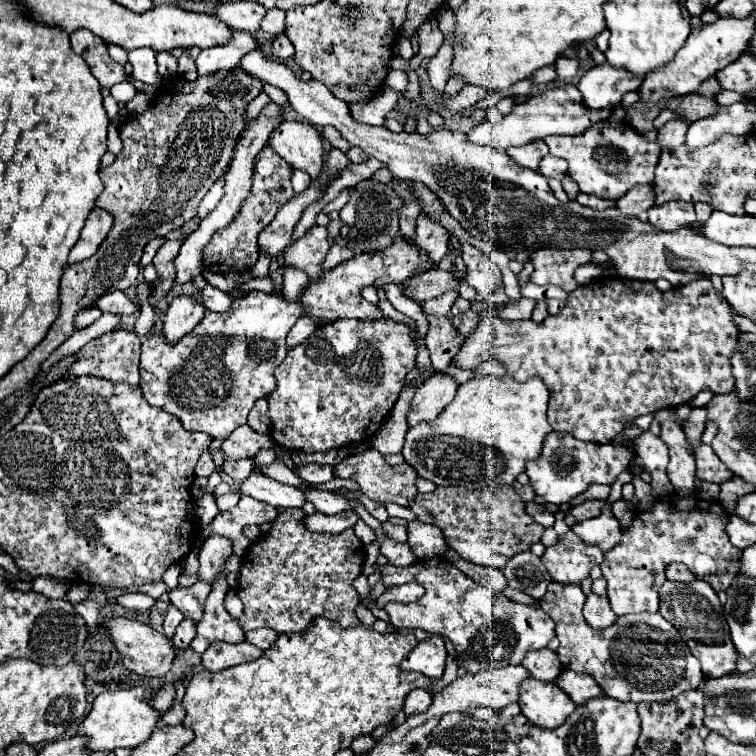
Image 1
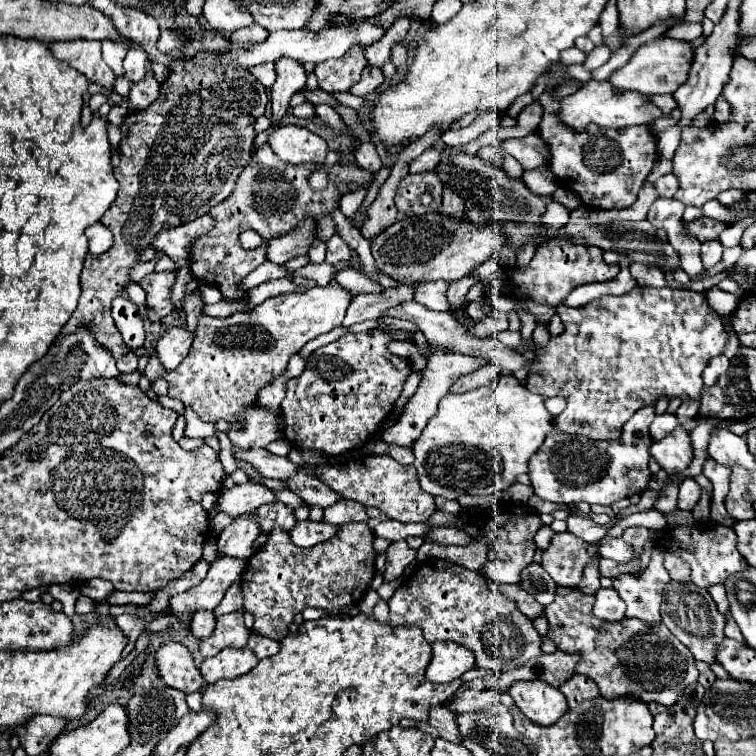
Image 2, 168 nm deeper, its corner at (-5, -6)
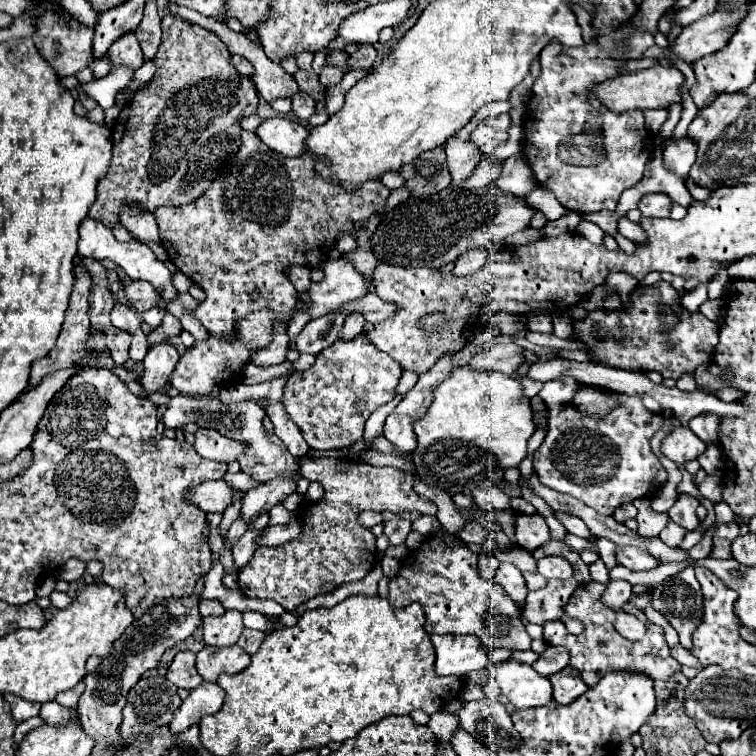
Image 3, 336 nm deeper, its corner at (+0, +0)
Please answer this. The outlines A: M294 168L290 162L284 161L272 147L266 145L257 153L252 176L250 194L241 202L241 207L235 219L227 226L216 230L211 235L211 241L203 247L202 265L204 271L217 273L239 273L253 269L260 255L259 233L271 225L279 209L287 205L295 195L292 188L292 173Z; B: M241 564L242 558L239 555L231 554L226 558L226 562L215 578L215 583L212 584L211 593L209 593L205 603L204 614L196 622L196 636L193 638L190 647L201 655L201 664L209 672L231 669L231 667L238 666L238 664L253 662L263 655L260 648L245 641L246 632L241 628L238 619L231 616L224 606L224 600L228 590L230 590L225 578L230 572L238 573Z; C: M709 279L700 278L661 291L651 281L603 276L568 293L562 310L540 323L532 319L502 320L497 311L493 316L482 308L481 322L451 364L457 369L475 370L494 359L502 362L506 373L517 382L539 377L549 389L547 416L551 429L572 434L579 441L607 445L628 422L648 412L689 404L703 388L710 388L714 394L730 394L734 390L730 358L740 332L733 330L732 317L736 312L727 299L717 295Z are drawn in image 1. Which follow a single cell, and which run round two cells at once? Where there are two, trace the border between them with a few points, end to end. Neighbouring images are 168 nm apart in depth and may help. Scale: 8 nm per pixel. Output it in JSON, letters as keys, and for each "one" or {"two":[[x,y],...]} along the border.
{"A":"one","B":{"two":[[244,641],[237,643],[221,640],[215,641],[202,655]]},"C":"one"}

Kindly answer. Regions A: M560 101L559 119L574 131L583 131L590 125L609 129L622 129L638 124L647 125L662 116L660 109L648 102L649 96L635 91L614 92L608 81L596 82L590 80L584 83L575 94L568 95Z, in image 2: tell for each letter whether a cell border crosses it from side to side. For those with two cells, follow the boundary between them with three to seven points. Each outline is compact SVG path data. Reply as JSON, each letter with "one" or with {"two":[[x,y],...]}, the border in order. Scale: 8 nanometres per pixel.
{"A":"one"}

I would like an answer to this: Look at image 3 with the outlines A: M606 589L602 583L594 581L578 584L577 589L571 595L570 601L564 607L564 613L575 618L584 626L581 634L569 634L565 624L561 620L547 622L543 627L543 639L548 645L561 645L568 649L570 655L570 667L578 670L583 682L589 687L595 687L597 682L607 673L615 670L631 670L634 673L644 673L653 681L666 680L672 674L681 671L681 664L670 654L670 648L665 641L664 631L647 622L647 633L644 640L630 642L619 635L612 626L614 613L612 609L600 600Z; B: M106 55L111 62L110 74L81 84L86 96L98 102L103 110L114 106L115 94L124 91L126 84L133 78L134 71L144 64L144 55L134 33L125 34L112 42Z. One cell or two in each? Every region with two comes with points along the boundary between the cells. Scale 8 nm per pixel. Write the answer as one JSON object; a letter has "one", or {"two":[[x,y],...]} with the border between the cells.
{"A":"one","B":{"two":[[133,71],[124,65],[119,65],[110,73]]}}

